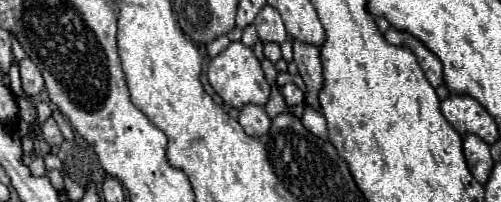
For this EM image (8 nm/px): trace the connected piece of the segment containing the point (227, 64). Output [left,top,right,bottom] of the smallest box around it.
[206,42,270,110]

